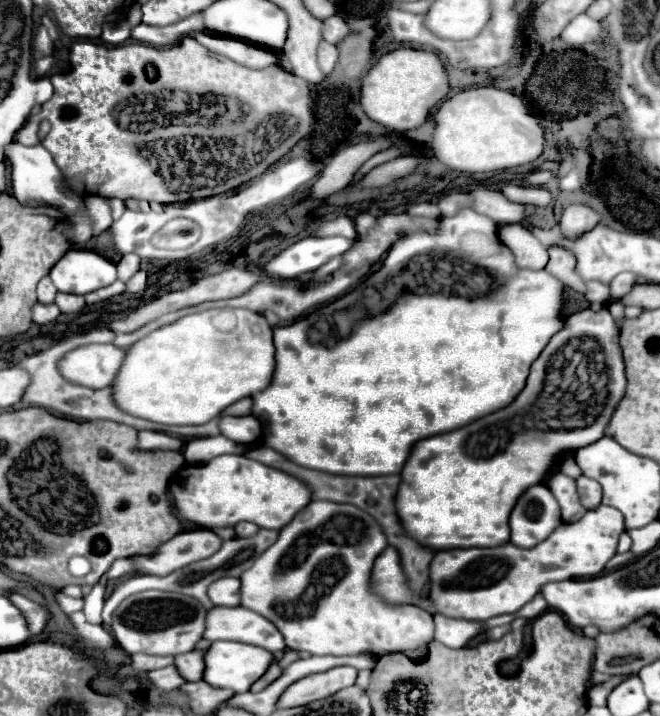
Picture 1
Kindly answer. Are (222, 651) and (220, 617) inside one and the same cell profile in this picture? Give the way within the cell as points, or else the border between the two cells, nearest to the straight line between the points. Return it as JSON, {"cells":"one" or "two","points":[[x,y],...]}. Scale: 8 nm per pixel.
{"cells":"two","points":[[211,643],[215,641],[241,642],[263,648],[274,655]]}

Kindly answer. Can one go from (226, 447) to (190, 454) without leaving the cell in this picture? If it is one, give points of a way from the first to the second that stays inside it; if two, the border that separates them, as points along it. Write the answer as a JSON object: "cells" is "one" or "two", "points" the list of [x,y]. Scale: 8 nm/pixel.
{"cells":"one","points":[[208,445]]}

